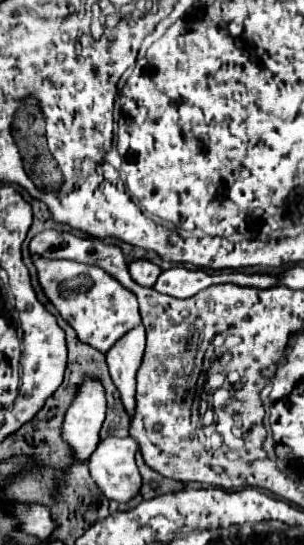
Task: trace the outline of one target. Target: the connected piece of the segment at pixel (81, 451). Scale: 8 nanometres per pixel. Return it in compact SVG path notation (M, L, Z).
M86 374L82 378L82 384L80 384L70 408L66 410L66 416L64 416L64 422L62 422L62 440L72 450L72 462L88 462L90 454L96 450L96 446L100 442L100 430L102 430L104 418L106 418L106 392L104 392L104 386L98 378Z

